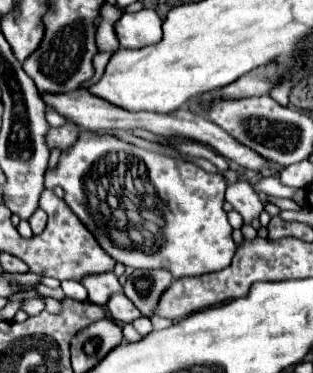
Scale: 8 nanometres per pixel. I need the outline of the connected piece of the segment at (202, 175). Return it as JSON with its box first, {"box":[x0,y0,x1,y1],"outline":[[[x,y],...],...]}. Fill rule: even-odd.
{"box":[44,132,236,280],"outline":[[[80,132],[78,140],[62,152],[56,169],[46,171],[44,185],[48,189],[60,186],[64,190],[66,204],[80,222],[88,226],[108,256],[134,270],[168,270],[174,280],[218,272],[232,262],[236,244],[232,240],[232,226],[222,208],[226,192],[222,176],[208,174],[194,162],[126,144],[106,132]]]}

